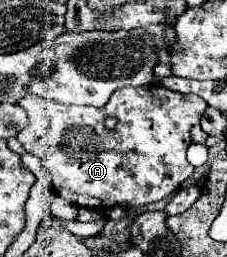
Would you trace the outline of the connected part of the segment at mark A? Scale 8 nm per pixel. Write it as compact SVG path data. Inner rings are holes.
M146 84L146 86L138 86L138 88L120 88L120 90L116 90L116 92L112 94L112 98L108 100L108 104L102 106L102 108L92 108L92 106L62 106L62 104L56 104L56 102L52 102L52 100L44 100L44 98L40 98L40 96L34 96L34 94L24 96L18 104L26 110L26 114L28 114L28 124L20 130L20 134L16 134L16 138L22 142L22 146L24 146L28 152L32 152L34 156L38 156L40 162L48 168L48 172L50 172L50 176L52 176L54 190L58 192L58 196L66 198L68 202L72 202L72 204L76 204L76 206L104 208L104 210L108 210L108 208L112 208L112 206L122 206L122 204L128 204L128 206L132 206L132 208L138 208L138 206L150 204L150 202L158 202L158 200L170 196L186 178L190 178L190 176L194 174L194 166L186 160L186 148L192 144L192 140L190 140L190 130L192 130L192 126L196 126L196 124L200 122L204 110L206 110L206 106L208 106L208 104L206 104L204 100L200 100L200 96L196 96L196 94L174 92L174 90L168 90L168 88L160 86L160 84L158 84L158 86L156 86L156 84ZM106 118L116 118L116 120L118 120L118 122L116 122L116 128L108 130L108 128L104 126Z

